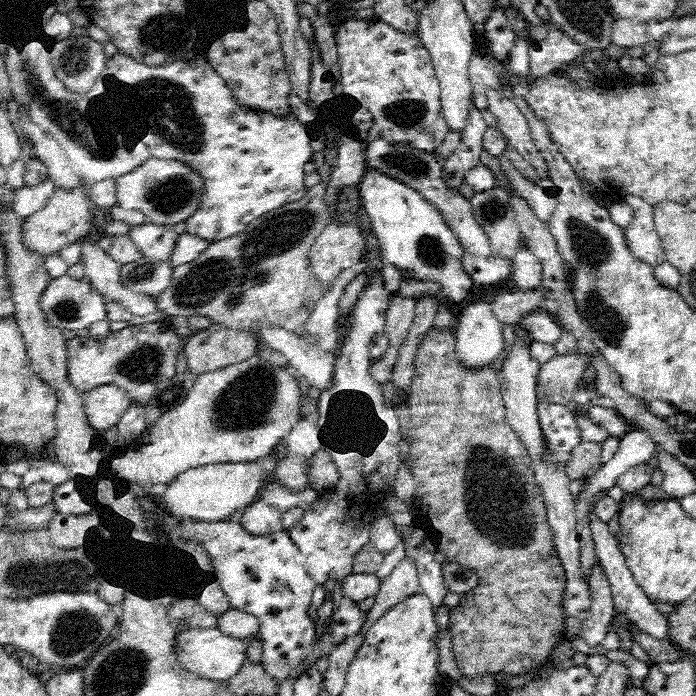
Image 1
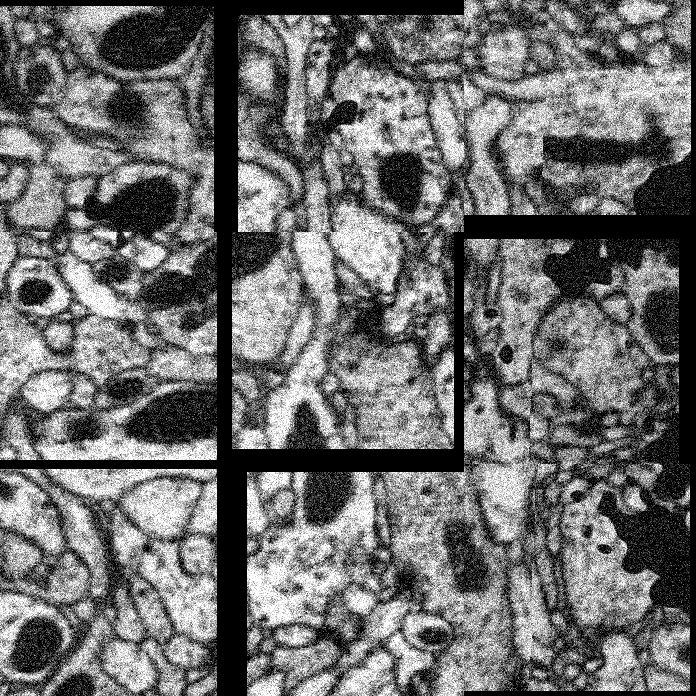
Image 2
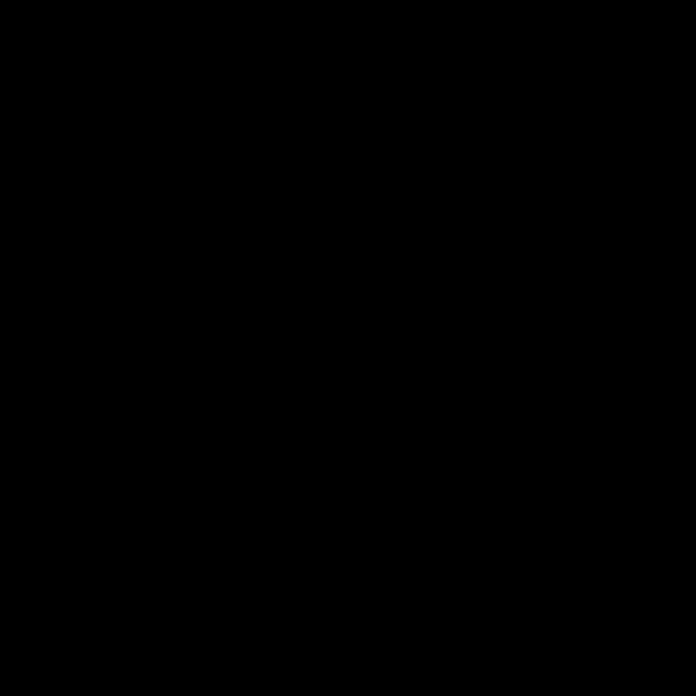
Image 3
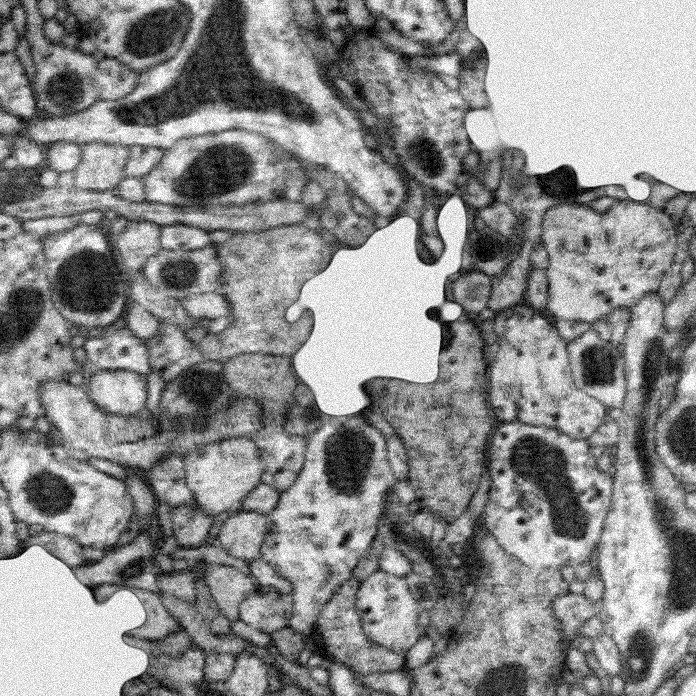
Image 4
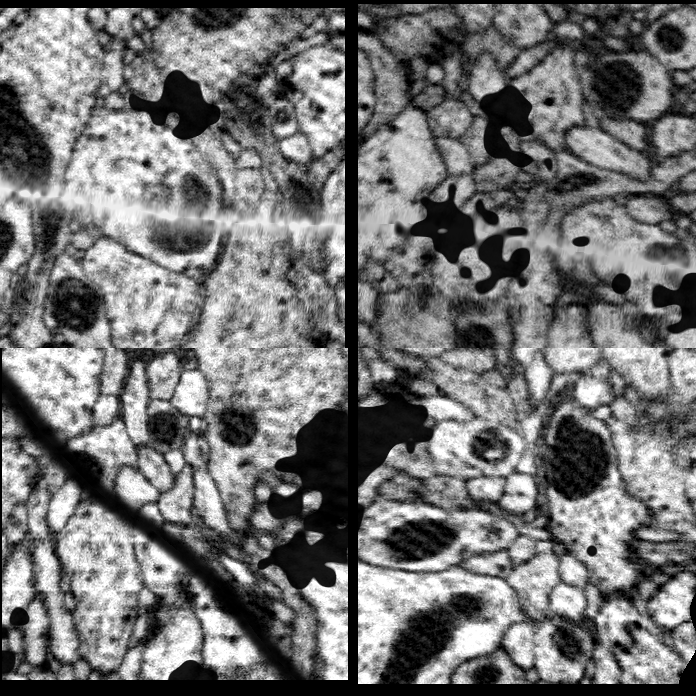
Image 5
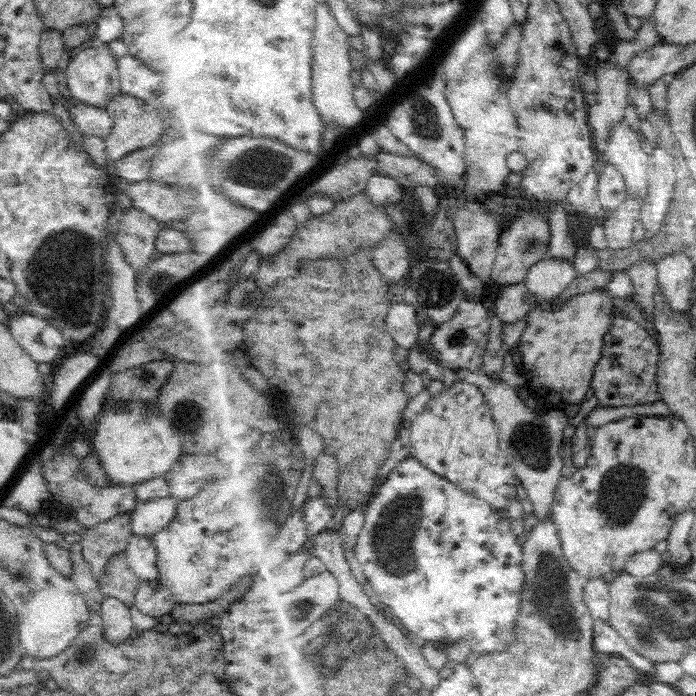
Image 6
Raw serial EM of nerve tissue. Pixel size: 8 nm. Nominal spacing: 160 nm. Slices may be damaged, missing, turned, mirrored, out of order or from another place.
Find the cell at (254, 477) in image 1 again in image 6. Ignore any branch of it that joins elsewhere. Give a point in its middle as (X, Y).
(133, 442)

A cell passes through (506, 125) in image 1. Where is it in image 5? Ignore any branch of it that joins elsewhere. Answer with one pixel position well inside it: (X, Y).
(44, 379)

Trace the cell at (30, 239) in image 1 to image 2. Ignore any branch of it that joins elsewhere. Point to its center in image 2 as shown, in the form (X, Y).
(42, 205)

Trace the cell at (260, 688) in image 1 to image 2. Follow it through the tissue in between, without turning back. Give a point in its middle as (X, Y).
(172, 687)

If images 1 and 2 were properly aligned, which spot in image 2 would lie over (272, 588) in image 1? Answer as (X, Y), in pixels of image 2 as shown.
(202, 623)

